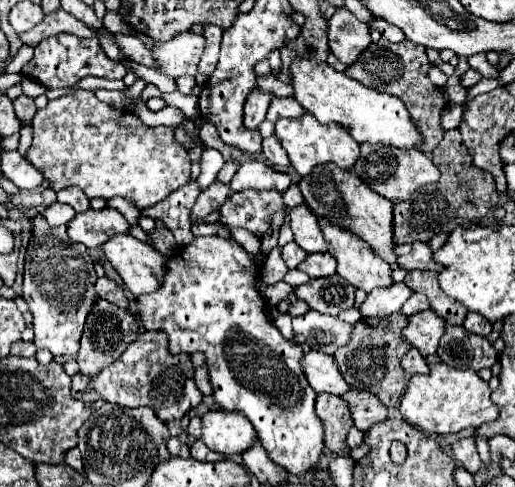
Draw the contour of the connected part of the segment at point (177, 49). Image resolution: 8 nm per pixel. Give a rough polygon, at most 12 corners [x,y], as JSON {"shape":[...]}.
{"shape":[[187,30],[167,42],[137,32],[153,52],[157,72],[197,74],[203,34]]}

